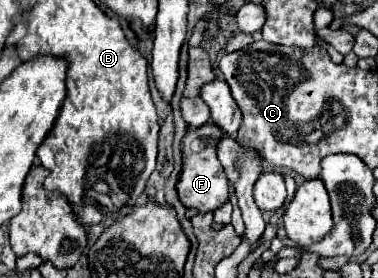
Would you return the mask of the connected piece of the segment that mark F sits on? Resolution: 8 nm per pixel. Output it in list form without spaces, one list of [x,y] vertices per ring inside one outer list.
[[[206,123],[198,129],[190,129],[182,139],[182,171],[178,179],[178,197],[186,209],[194,209],[198,213],[216,211],[228,201],[228,179],[220,161],[216,159],[216,143],[224,133],[218,127]]]

